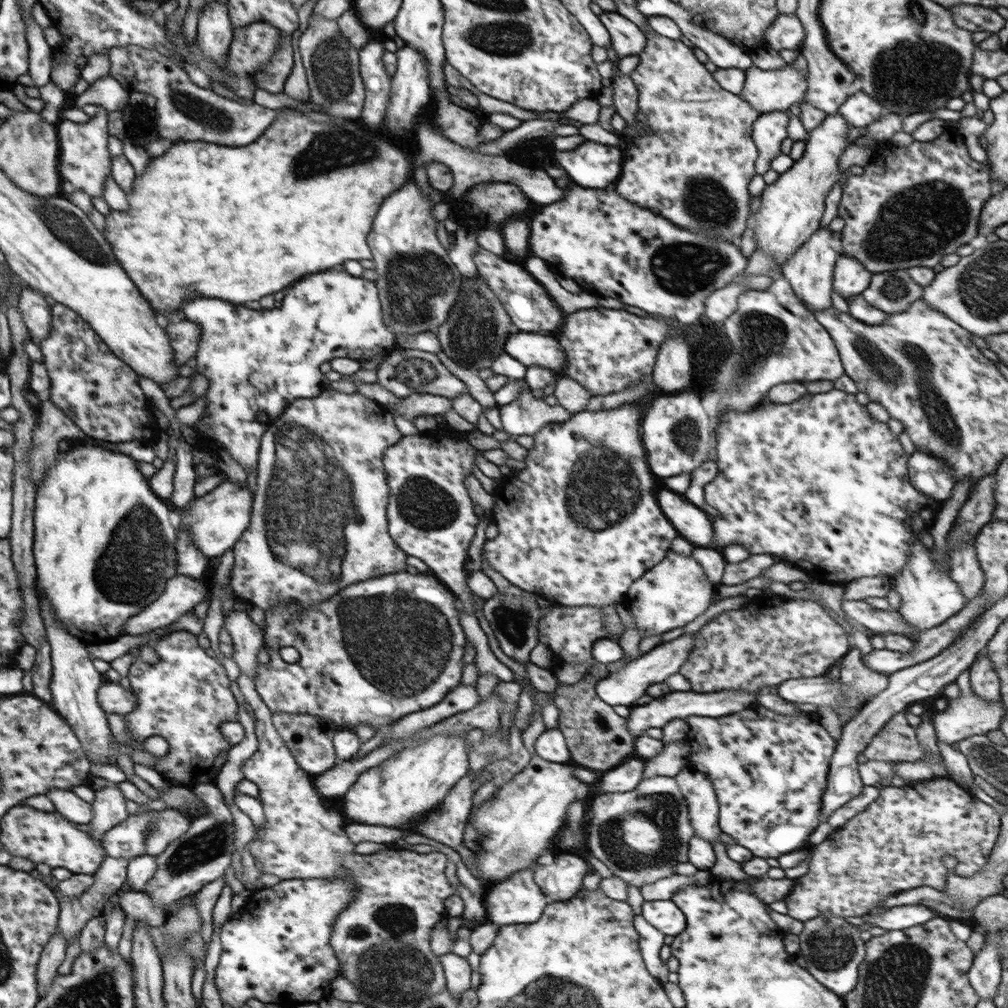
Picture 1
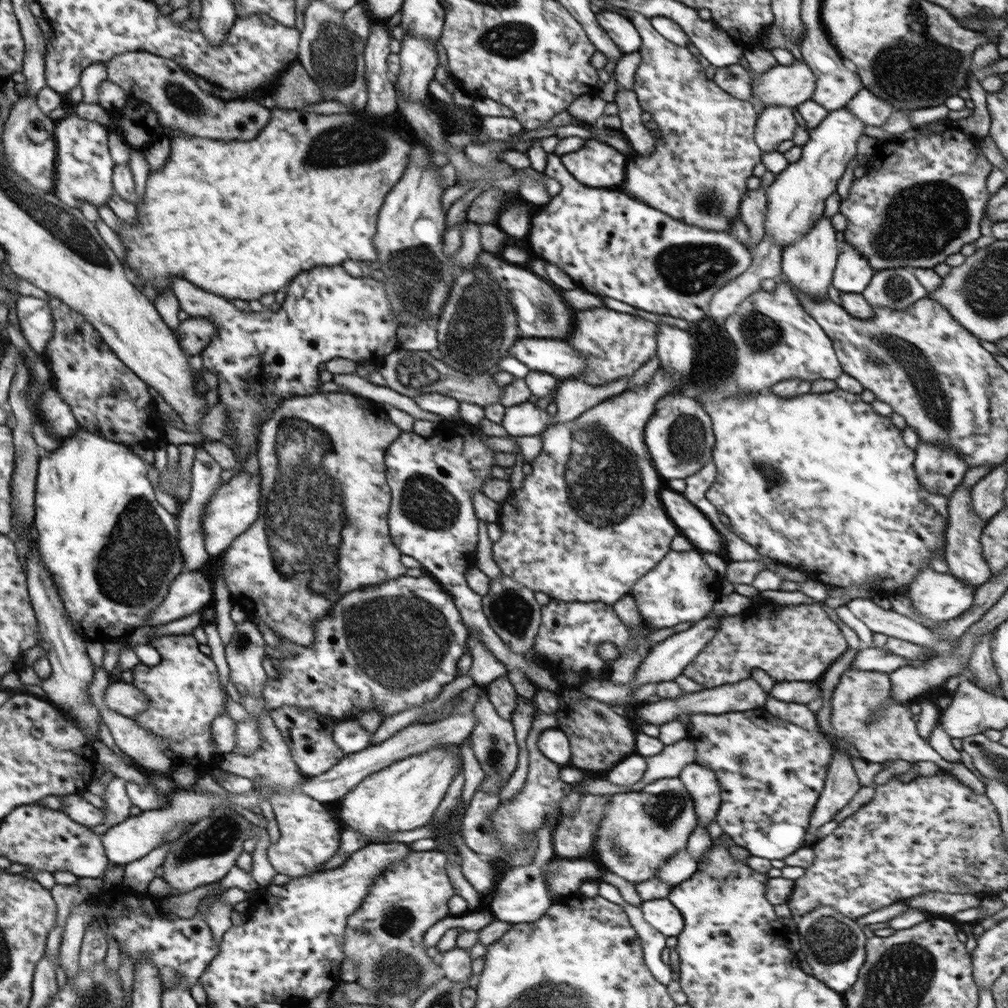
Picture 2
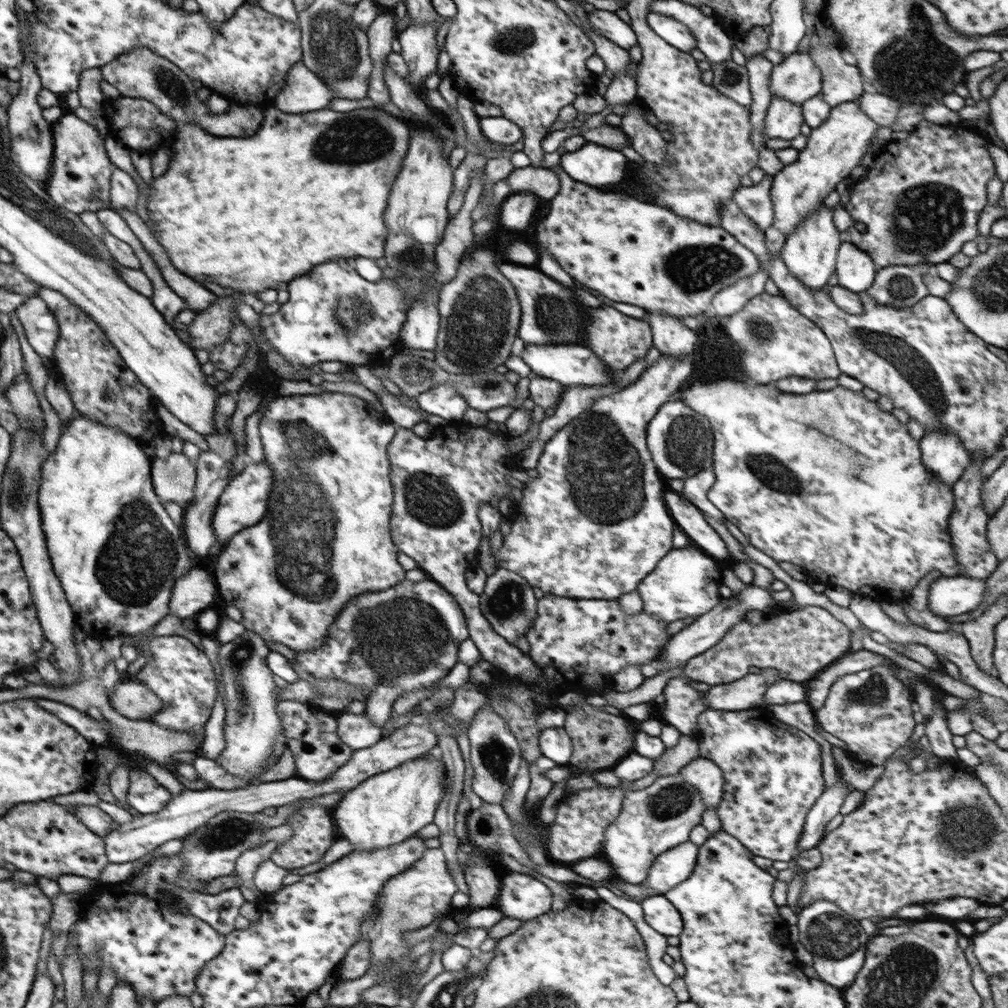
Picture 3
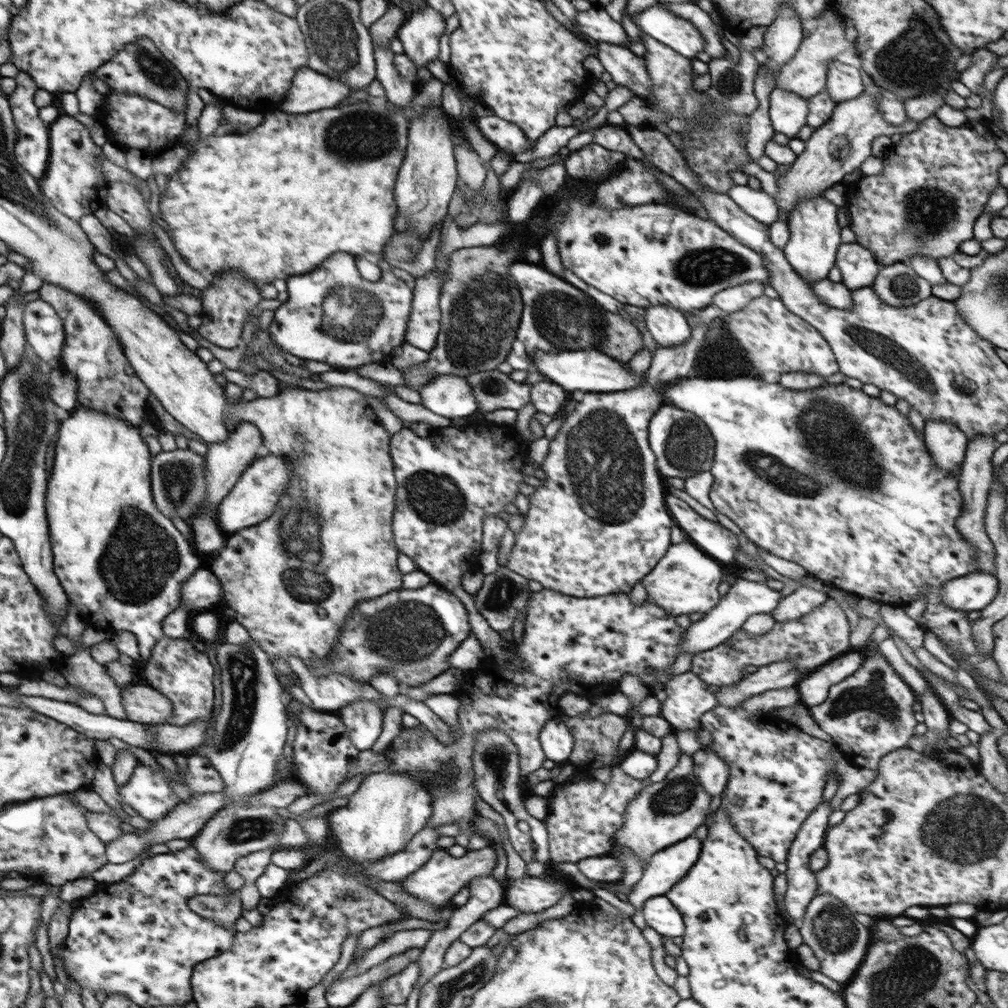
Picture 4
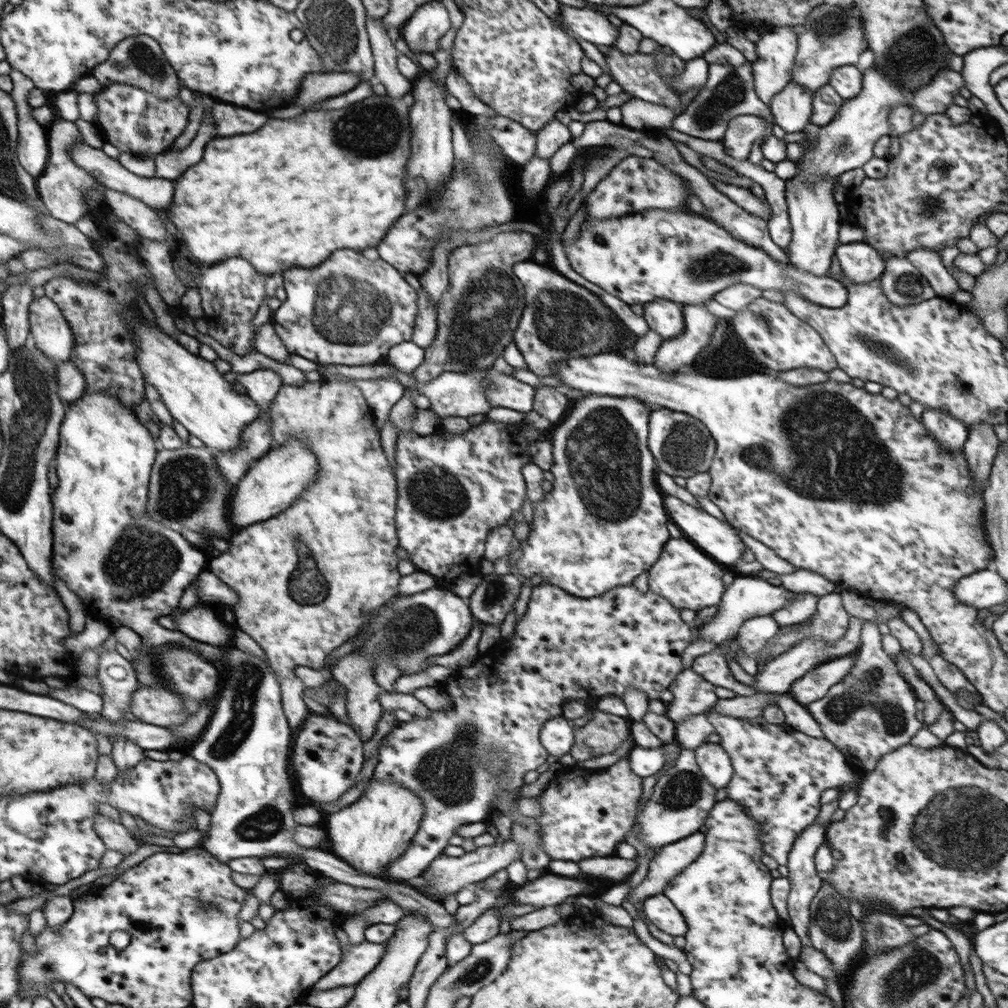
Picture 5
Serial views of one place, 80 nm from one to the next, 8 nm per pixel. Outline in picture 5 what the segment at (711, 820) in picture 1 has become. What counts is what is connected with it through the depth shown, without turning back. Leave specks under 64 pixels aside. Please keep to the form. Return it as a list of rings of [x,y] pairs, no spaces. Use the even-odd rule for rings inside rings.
[[[706,742],[699,746],[695,750],[695,759],[700,767],[699,772],[716,791],[731,781],[734,769],[730,757],[718,743]]]

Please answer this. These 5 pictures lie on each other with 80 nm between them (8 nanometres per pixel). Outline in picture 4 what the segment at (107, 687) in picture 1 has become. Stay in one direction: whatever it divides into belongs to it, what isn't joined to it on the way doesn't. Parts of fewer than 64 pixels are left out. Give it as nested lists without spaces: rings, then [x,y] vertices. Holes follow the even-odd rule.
[[[142,682],[124,687],[121,691],[122,707],[126,719],[142,724],[168,723],[174,714],[174,704],[160,690]]]

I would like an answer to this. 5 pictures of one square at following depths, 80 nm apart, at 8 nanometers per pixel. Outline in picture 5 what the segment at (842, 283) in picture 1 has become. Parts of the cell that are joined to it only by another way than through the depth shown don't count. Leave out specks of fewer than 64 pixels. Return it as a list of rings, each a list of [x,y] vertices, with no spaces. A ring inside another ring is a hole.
[[[865,242],[838,244],[835,255],[844,276],[856,283],[872,282],[884,272],[886,261]]]

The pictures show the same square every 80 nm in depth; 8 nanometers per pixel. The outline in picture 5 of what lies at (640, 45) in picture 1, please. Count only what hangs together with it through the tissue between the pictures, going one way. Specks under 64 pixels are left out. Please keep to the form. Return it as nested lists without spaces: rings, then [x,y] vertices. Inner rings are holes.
[[[561,5],[561,16],[563,23],[559,25],[559,18],[552,18],[552,22],[572,38],[583,38],[595,46],[602,44],[609,47],[614,46],[618,38],[619,30],[598,10]]]

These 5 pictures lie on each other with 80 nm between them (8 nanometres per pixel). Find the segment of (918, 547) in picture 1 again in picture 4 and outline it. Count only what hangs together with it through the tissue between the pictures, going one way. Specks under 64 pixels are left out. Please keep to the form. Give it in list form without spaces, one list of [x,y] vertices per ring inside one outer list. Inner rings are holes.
[[[972,572],[942,586],[940,599],[958,611],[982,611],[998,594],[999,581],[990,572]]]

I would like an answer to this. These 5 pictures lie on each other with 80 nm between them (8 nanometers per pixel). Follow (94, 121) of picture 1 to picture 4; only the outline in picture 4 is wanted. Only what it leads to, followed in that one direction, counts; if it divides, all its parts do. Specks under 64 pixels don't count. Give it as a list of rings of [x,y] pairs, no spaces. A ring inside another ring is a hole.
[[[60,116],[50,126],[50,164],[48,172],[39,180],[42,192],[62,213],[79,221],[84,214],[93,213],[105,206],[107,190],[110,184],[100,166],[103,156],[102,147],[94,140],[86,126],[70,116]]]

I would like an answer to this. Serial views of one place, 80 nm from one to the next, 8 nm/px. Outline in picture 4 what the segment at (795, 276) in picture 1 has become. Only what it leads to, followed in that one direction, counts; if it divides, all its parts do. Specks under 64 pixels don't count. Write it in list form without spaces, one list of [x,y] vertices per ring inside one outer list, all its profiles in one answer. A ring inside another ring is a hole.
[[[821,194],[814,198],[801,200],[789,218],[789,240],[782,248],[783,253],[785,254],[786,260],[790,263],[790,266],[807,282],[824,280],[827,278],[828,272],[835,266],[837,248],[841,245],[841,229],[838,225],[838,218],[836,217],[838,208],[839,206],[834,205]]]

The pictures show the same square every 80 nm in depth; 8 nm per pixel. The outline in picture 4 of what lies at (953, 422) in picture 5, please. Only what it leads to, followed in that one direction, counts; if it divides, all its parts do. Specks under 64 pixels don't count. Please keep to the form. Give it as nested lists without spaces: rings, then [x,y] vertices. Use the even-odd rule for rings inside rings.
[[[928,418],[922,430],[924,444],[935,465],[946,472],[957,472],[963,465],[969,440],[955,424]]]

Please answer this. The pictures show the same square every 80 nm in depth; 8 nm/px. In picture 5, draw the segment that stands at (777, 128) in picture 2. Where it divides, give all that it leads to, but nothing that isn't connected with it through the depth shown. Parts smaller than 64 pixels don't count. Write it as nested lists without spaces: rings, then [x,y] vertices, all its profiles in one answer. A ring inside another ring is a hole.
[[[797,82],[788,83],[770,102],[769,108],[774,117],[774,124],[785,133],[803,131],[805,126],[811,123],[813,100],[812,92],[800,87]]]

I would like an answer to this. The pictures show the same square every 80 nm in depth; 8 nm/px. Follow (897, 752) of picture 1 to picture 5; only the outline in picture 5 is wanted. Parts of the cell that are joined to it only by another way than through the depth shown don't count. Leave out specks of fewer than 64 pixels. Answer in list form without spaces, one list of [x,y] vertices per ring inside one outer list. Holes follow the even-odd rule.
[[[862,620],[861,646],[854,654],[852,670],[824,695],[824,698],[811,703],[806,708],[818,722],[824,738],[828,739],[857,771],[868,773],[876,768],[878,760],[886,753],[908,745],[921,730],[922,723],[916,719],[917,694],[897,668],[896,662],[882,649],[878,625]]]

